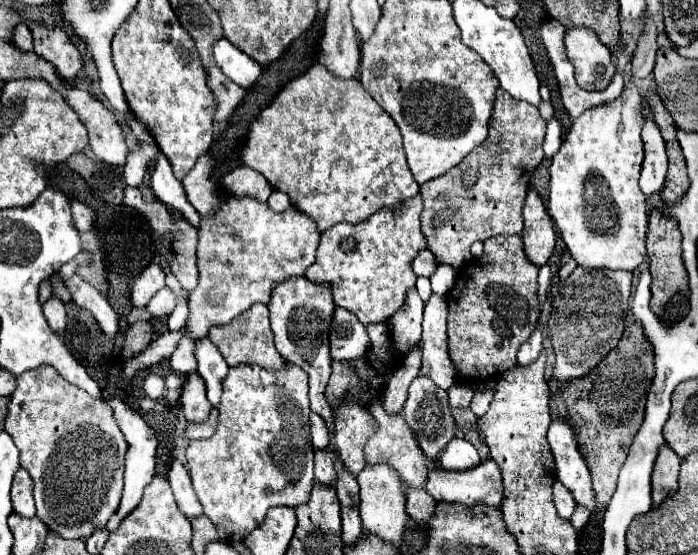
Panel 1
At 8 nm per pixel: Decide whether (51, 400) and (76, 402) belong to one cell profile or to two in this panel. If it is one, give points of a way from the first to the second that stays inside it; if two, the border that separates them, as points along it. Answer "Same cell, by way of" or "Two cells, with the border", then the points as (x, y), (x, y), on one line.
Same cell, by way of (63, 396)

